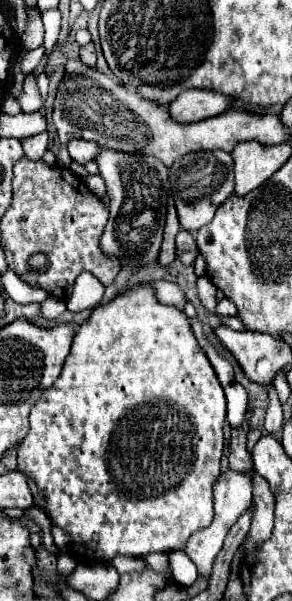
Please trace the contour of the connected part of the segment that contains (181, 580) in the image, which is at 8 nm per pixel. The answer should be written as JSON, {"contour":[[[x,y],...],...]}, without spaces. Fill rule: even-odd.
{"contour":[[[173,551],[169,553],[169,563],[171,563],[171,573],[173,573],[173,581],[179,585],[193,585],[197,579],[197,569],[193,565],[193,561],[185,555],[185,551]]]}

